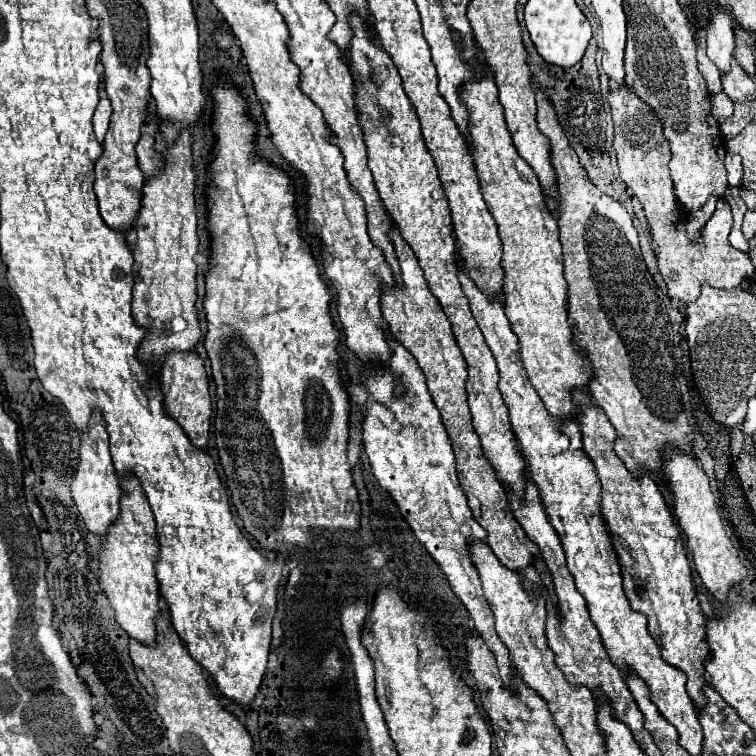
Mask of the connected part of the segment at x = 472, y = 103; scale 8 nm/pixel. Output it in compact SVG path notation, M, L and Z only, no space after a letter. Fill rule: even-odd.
M485 63L483 79L475 79L475 83L463 91L463 103L469 113L469 155L473 157L481 193L489 213L497 221L503 243L501 267L505 271L505 315L519 339L523 367L551 415L575 417L571 391L585 389L591 379L591 365L587 363L587 357L571 345L571 327L567 323L567 283L563 279L563 257L555 217L545 207L537 175L513 145L503 105L499 103L495 77Z

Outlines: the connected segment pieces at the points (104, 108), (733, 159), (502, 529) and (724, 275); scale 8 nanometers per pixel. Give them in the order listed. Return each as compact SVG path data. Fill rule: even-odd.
M101 97L95 117L93 117L93 129L95 129L95 137L99 143L103 143L103 137L107 133L109 127L109 119L111 119L111 103L107 97Z
M727 153L727 157L725 157L725 167L727 167L729 185L731 185L731 187L739 187L739 185L741 185L741 179L743 179L743 165L741 165L739 155Z
M393 223L389 227L389 239L395 247L395 255L397 255L399 265L401 265L403 285L383 287L383 291L381 291L383 319L387 321L391 335L397 341L401 341L413 353L413 357L417 359L419 367L425 373L429 393L431 393L433 403L437 405L437 409L441 413L443 425L447 429L449 441L451 441L453 451L455 451L459 483L461 483L461 487L463 487L463 491L469 499L469 507L471 507L477 523L487 531L489 547L493 549L493 553L499 557L499 561L505 567L523 573L525 587L529 591L541 593L541 589L539 589L541 583L547 585L547 581L549 581L547 569L543 567L539 547L531 545L531 539L525 535L523 527L513 517L513 513L509 509L507 493L505 493L503 485L499 483L495 469L487 463L483 447L479 443L479 435L473 429L471 413L469 413L469 405L467 405L467 391L465 391L467 365L465 365L465 359L463 359L463 355L461 355L461 351L455 343L453 333L451 333L449 319L445 317L437 297L431 293L427 279L425 279L425 273L419 267L415 253L403 241L403 237L399 235L399 229Z
M671 195L671 211L669 205L663 205L661 217L657 221L647 217L647 223L651 229L653 243L657 245L657 263L661 277L667 283L669 297L675 301L681 301L685 305L693 303L699 297L703 283L711 287L735 289L743 281L751 279L755 273L749 255L731 247L731 243L727 241L727 235L733 225L733 217L731 217L731 207L725 199L717 201L717 209L709 219L709 223L705 223L701 237L697 237L697 241L691 241L687 237L687 215L681 213L681 205L675 201L673 195Z

